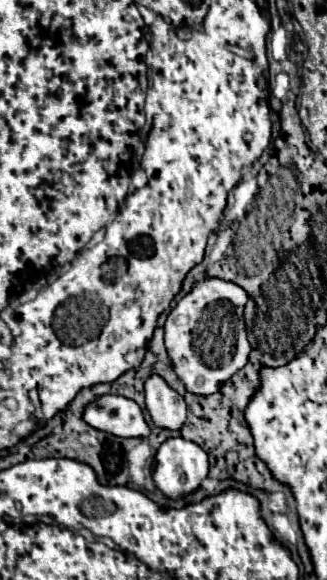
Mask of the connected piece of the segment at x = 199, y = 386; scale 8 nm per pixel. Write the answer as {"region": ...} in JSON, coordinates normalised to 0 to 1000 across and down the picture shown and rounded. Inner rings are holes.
{"region":[[[621,479],[596,486],[590,500],[517,538],[505,555],[505,597],[529,621],[529,638],[578,676],[615,683],[651,679],[755,628],[768,607],[743,555],[755,514],[749,500],[719,486]]]}

